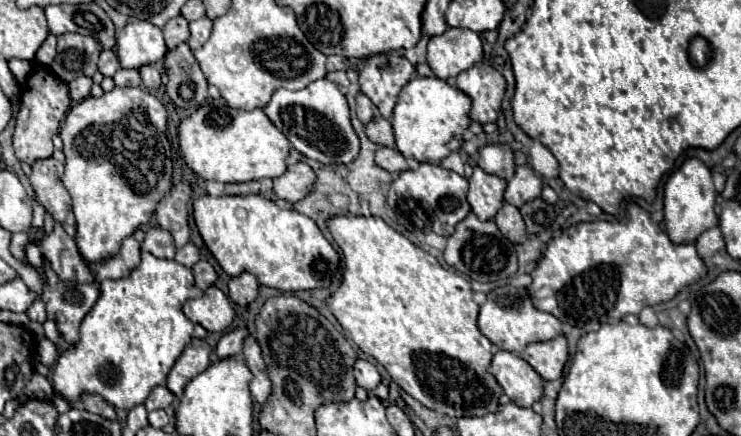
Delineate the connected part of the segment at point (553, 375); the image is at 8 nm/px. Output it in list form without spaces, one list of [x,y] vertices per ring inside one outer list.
[[[561,334],[547,342],[529,344],[521,352],[521,358],[527,360],[543,380],[557,380],[557,378],[561,378],[563,366],[569,358],[567,338]]]

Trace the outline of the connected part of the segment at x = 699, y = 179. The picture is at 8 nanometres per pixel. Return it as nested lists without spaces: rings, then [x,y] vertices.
[[[687,158],[665,184],[665,230],[669,232],[669,238],[677,244],[695,242],[699,234],[717,226],[719,218],[715,214],[715,204],[717,192],[711,170],[699,158]]]

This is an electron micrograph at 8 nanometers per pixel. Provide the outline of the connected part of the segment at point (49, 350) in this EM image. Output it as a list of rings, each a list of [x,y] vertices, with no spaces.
[[[43,338],[39,342],[39,358],[41,358],[41,364],[45,364],[47,368],[51,368],[57,362],[57,348],[51,340]]]

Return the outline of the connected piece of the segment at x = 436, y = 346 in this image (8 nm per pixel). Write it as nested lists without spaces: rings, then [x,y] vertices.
[[[335,216],[329,220],[329,230],[339,244],[345,262],[343,282],[337,292],[329,296],[329,308],[343,326],[345,336],[383,364],[393,382],[429,410],[449,418],[499,412],[503,388],[497,384],[495,376],[487,372],[493,358],[493,344],[477,328],[479,306],[473,302],[469,280],[457,272],[445,270],[431,254],[411,244],[381,218]]]

